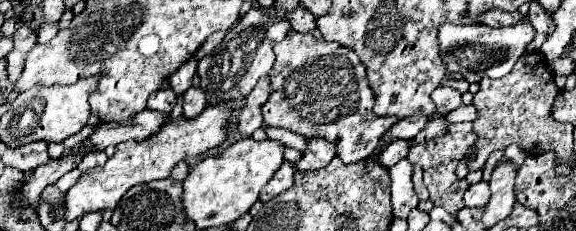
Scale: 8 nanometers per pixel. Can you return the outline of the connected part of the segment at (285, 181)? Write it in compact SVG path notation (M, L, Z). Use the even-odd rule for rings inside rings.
M285 160L281 164L281 168L275 172L275 176L265 184L265 188L261 190L261 196L259 200L261 202L269 202L271 198L275 198L277 194L289 190L293 186L293 174L295 174L295 168Z

